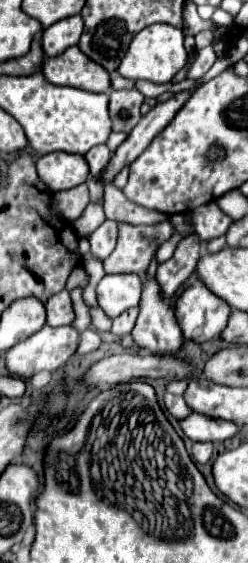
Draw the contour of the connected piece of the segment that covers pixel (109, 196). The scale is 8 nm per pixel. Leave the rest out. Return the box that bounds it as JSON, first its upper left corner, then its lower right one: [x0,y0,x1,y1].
[104,183,168,225]

